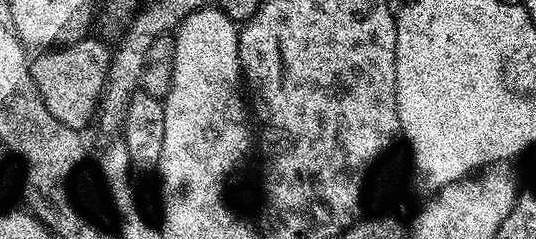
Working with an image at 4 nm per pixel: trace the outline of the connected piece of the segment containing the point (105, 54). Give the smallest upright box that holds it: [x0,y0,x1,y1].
[31,39,112,131]

